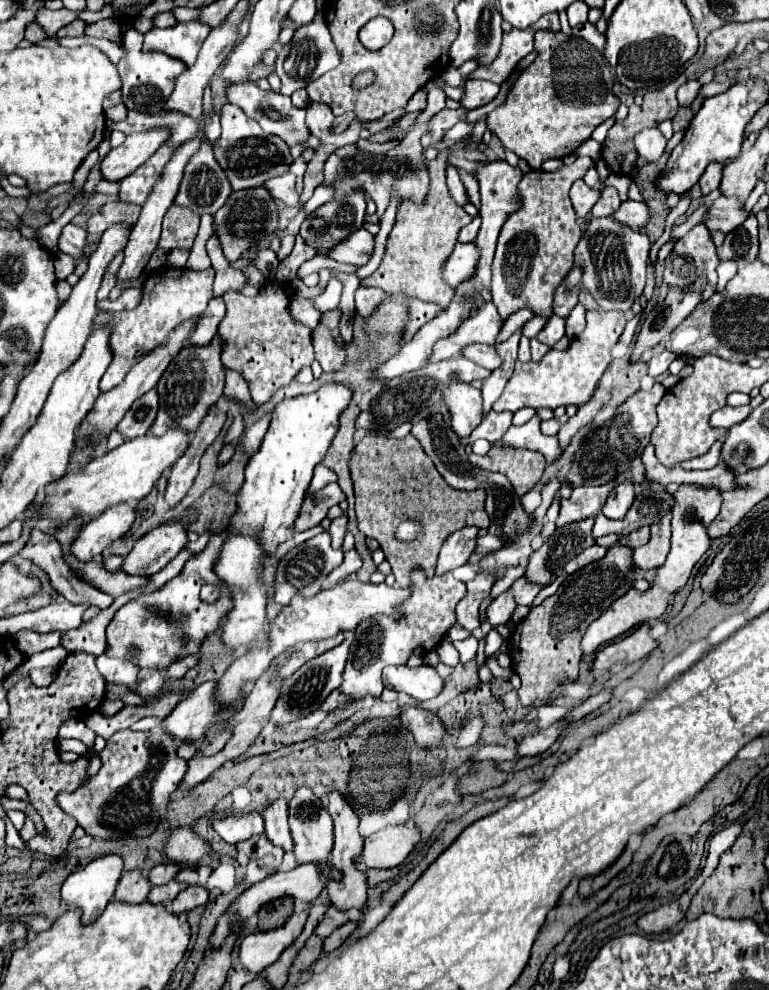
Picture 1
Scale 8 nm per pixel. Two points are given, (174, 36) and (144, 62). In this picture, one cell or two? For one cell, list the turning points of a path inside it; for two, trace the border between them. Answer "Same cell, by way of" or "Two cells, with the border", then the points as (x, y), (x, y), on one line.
Two cells, with the border (144, 34), (142, 52), (164, 53), (166, 56), (181, 60), (182, 64), (186, 67)

